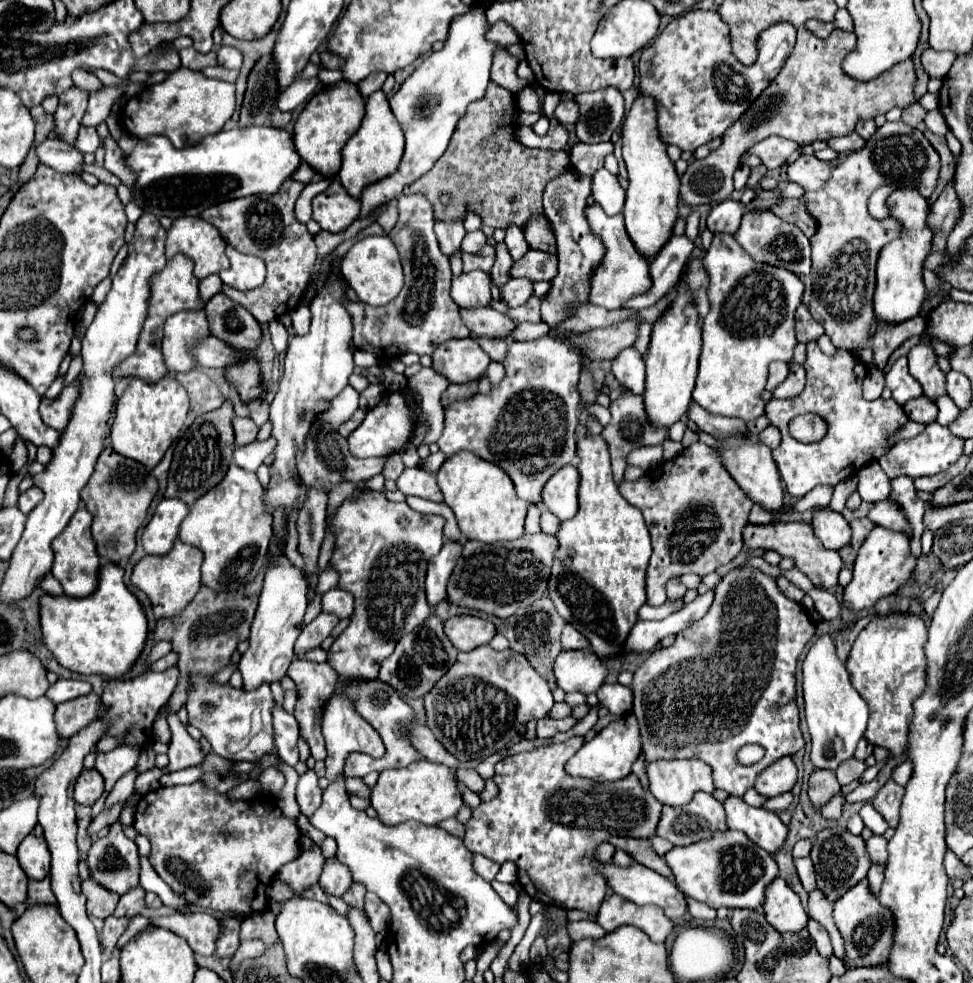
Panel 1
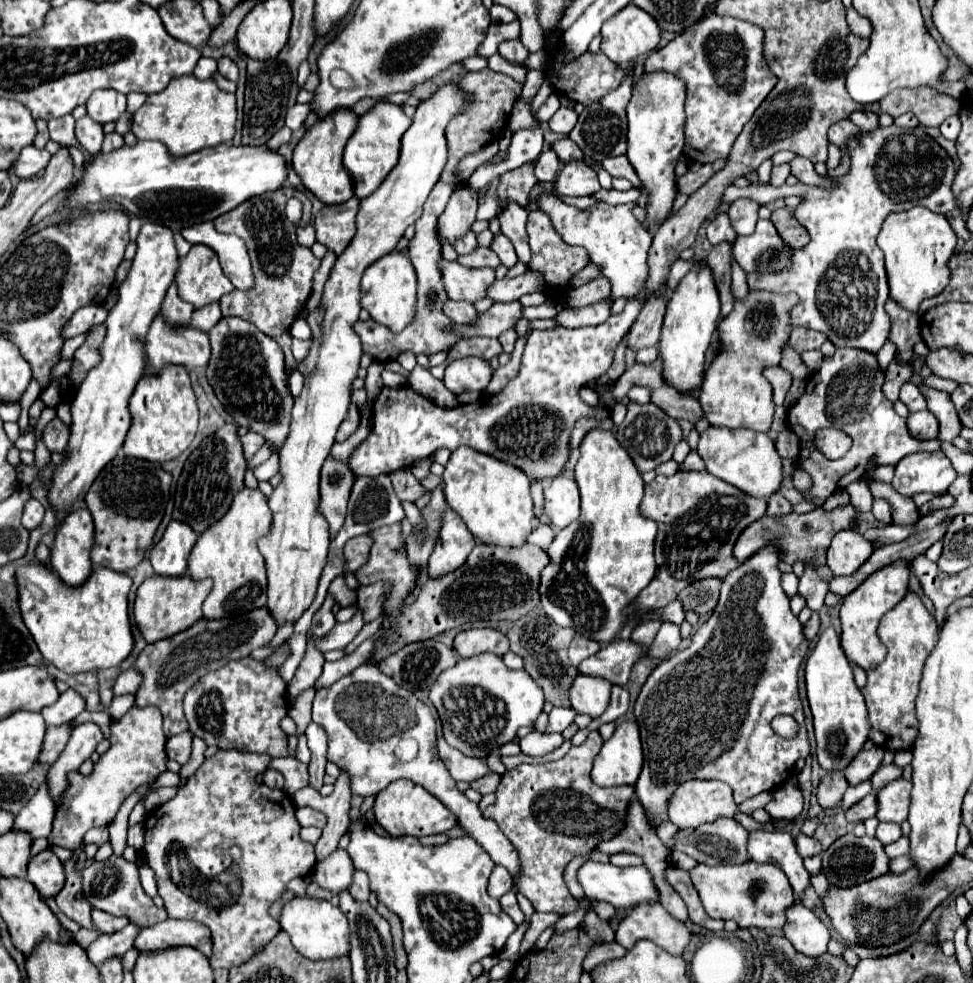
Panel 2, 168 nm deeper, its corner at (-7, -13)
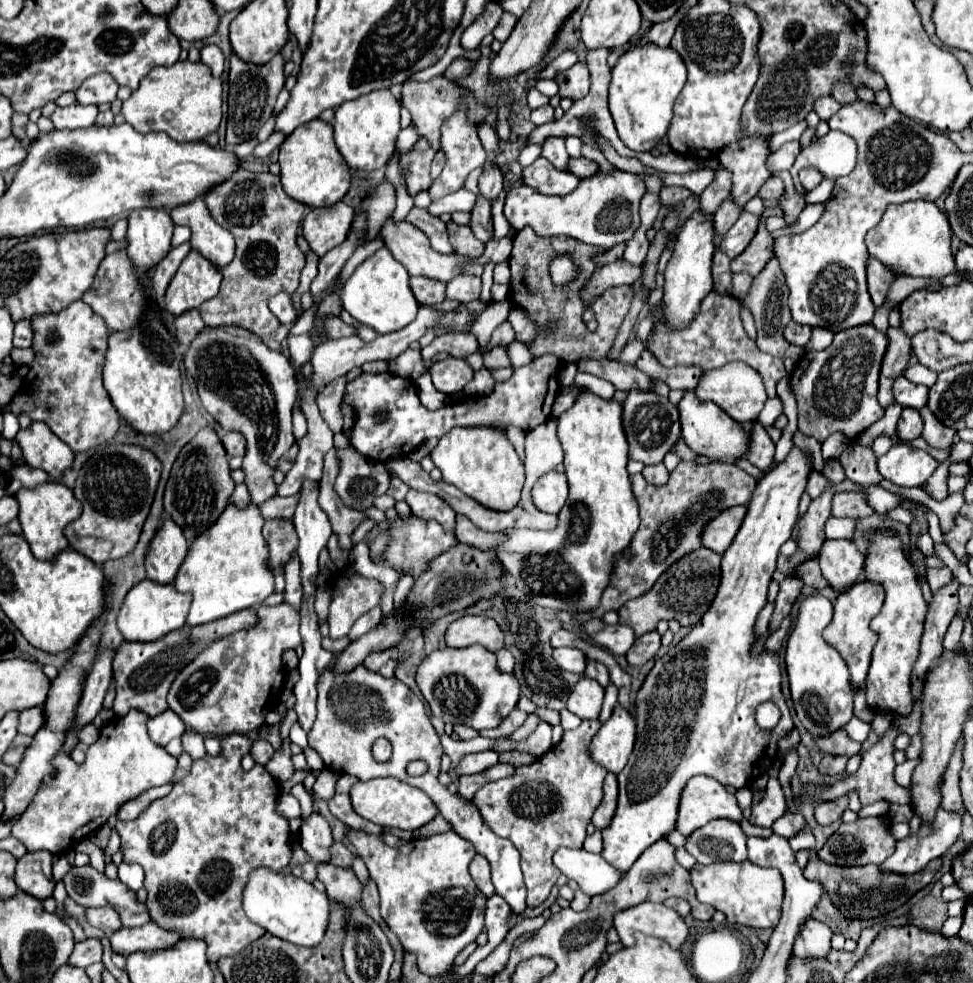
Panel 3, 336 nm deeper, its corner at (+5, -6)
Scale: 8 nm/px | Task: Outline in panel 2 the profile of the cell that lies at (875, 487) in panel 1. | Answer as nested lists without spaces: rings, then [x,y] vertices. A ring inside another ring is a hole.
[[[873,499],[873,515],[877,521],[891,525],[891,511],[889,511],[889,503],[885,499]]]

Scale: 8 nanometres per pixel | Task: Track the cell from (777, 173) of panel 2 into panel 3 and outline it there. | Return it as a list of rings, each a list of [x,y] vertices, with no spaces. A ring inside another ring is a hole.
[[[793,140],[793,142],[787,142],[783,144],[779,150],[775,150],[771,156],[769,156],[769,170],[771,172],[781,172],[781,170],[789,170],[797,158],[801,150],[801,144],[799,140]]]

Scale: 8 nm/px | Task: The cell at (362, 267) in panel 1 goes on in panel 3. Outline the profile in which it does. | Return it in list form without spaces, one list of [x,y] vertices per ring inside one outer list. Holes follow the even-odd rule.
[[[381,248],[375,256],[367,258],[353,276],[341,288],[343,308],[361,324],[371,326],[377,334],[395,332],[415,320],[419,302],[409,288],[409,274],[387,248]]]

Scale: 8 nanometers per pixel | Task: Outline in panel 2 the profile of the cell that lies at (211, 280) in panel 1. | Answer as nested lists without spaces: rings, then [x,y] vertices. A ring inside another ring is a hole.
[[[213,303],[213,305],[205,305],[201,309],[195,311],[195,329],[199,331],[209,331],[217,321],[221,319],[221,309],[219,309],[219,303]]]

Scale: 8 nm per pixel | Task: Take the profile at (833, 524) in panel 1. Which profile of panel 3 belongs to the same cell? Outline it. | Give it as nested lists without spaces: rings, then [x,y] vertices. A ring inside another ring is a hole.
[[[825,540],[819,562],[823,578],[835,592],[847,592],[859,578],[865,556],[851,540]]]

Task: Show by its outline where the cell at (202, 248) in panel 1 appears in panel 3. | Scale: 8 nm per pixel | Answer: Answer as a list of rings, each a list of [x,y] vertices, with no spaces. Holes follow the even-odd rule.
[[[191,250],[183,258],[179,270],[169,282],[165,294],[165,310],[173,316],[179,316],[187,310],[199,308],[201,302],[217,296],[221,284],[219,270],[207,262],[197,250]]]

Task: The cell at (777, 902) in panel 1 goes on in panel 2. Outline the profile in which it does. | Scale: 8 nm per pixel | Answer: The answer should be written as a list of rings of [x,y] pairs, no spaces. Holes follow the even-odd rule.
[[[793,903],[787,909],[787,921],[783,925],[783,935],[791,945],[803,955],[823,955],[829,943],[827,927],[801,903]]]

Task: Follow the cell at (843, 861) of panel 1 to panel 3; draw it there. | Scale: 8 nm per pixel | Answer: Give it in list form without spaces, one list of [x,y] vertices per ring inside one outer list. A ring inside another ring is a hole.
[[[887,816],[867,818],[867,820],[855,820],[851,824],[841,824],[839,830],[827,840],[827,844],[817,852],[819,858],[823,858],[829,864],[837,866],[865,866],[865,864],[879,864],[887,860],[895,852],[895,838],[889,830],[891,822]]]

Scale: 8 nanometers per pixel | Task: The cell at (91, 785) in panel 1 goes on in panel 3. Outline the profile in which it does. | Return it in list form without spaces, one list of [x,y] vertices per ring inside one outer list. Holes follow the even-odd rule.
[[[131,710],[127,718],[113,718],[101,728],[99,740],[87,750],[83,764],[75,764],[67,754],[55,756],[55,778],[43,782],[39,794],[11,830],[27,852],[47,850],[61,854],[71,850],[79,840],[99,830],[107,818],[115,816],[125,802],[173,778],[177,758],[149,738],[147,720],[149,716],[139,710]]]

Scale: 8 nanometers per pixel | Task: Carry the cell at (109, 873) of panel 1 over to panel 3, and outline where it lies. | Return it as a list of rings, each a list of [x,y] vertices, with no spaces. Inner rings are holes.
[[[75,866],[71,868],[65,878],[65,888],[67,888],[67,894],[71,900],[75,900],[77,904],[85,906],[85,908],[101,908],[101,906],[111,906],[119,912],[121,916],[121,922],[123,926],[127,928],[137,928],[137,926],[143,926],[149,922],[147,918],[147,908],[145,904],[139,904],[137,898],[135,898],[135,892],[131,892],[121,880],[109,880],[105,874],[99,874],[93,866]]]

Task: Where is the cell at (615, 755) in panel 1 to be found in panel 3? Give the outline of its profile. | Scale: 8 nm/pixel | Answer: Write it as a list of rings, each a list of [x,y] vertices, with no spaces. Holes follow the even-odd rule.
[[[617,704],[611,718],[591,740],[591,758],[595,758],[595,762],[599,762],[605,770],[619,774],[633,752],[633,744],[635,720],[621,704]]]

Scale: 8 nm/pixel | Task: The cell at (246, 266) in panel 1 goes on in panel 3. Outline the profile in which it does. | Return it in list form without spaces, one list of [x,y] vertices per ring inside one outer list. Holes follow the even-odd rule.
[[[203,198],[195,202],[175,206],[171,210],[175,224],[191,228],[191,246],[197,248],[201,256],[217,266],[227,266],[235,252],[235,242],[227,230],[223,230],[209,214]]]

